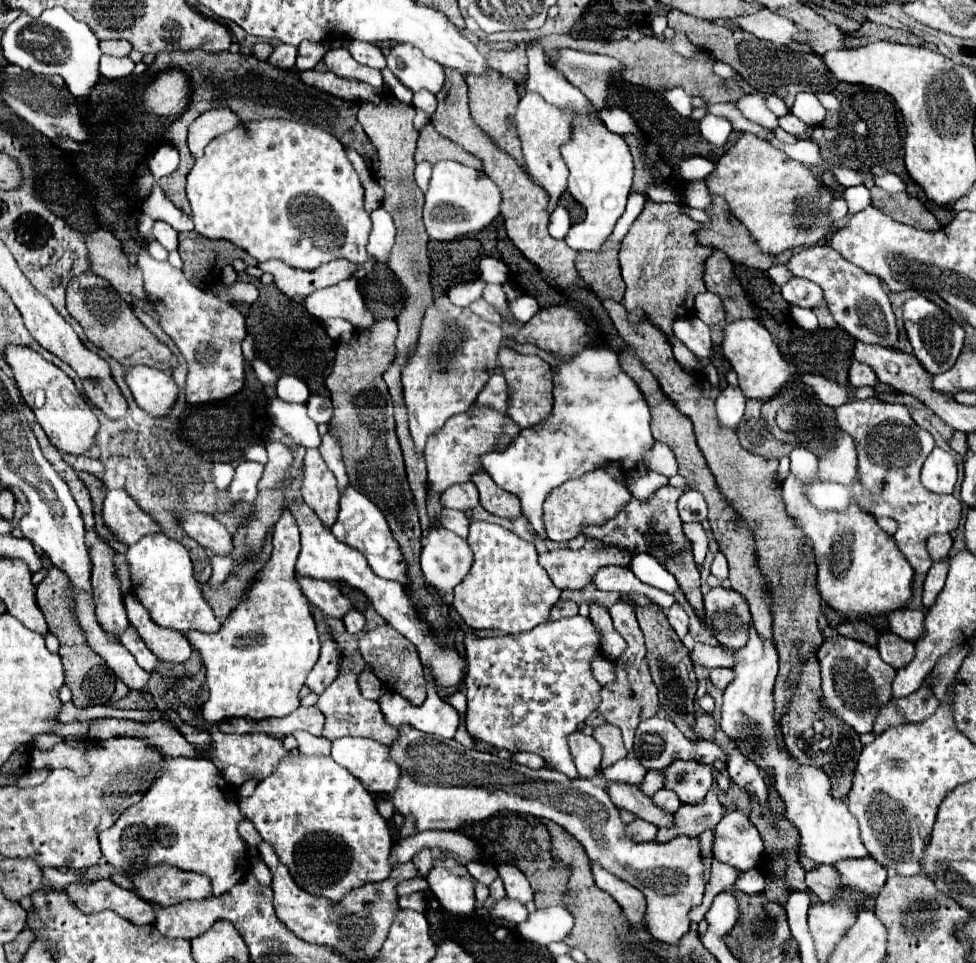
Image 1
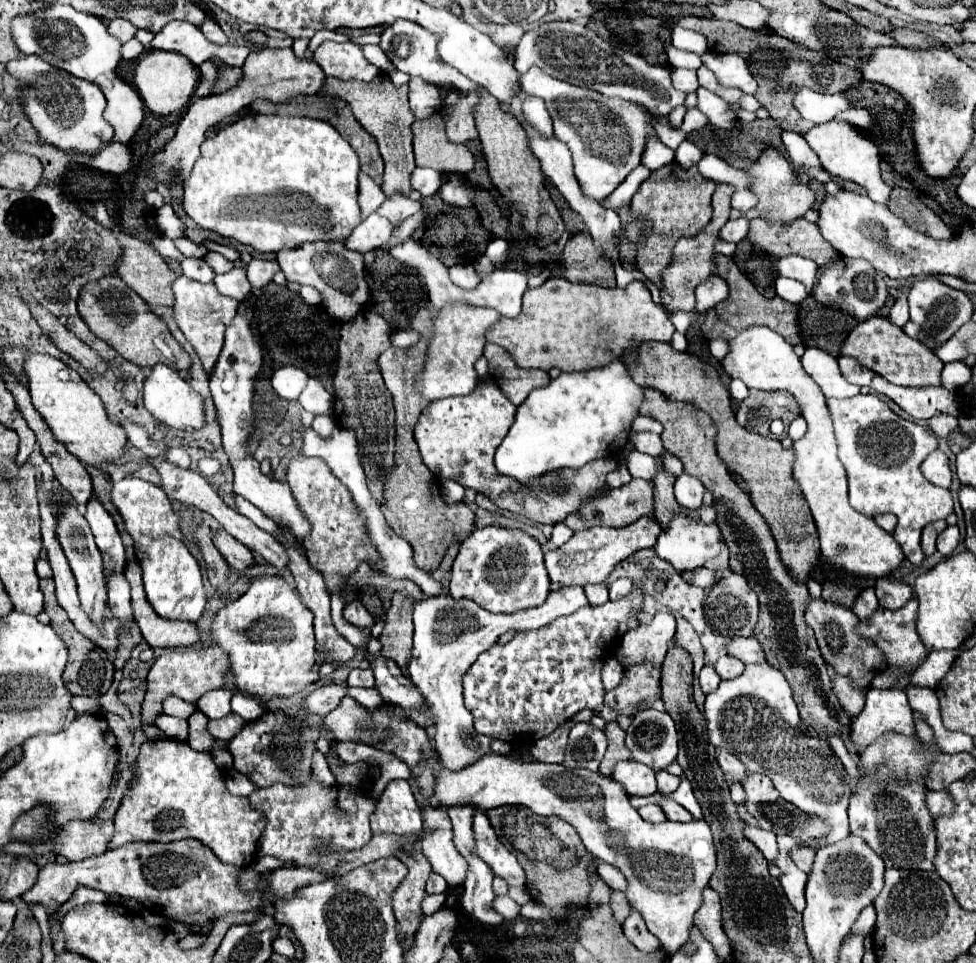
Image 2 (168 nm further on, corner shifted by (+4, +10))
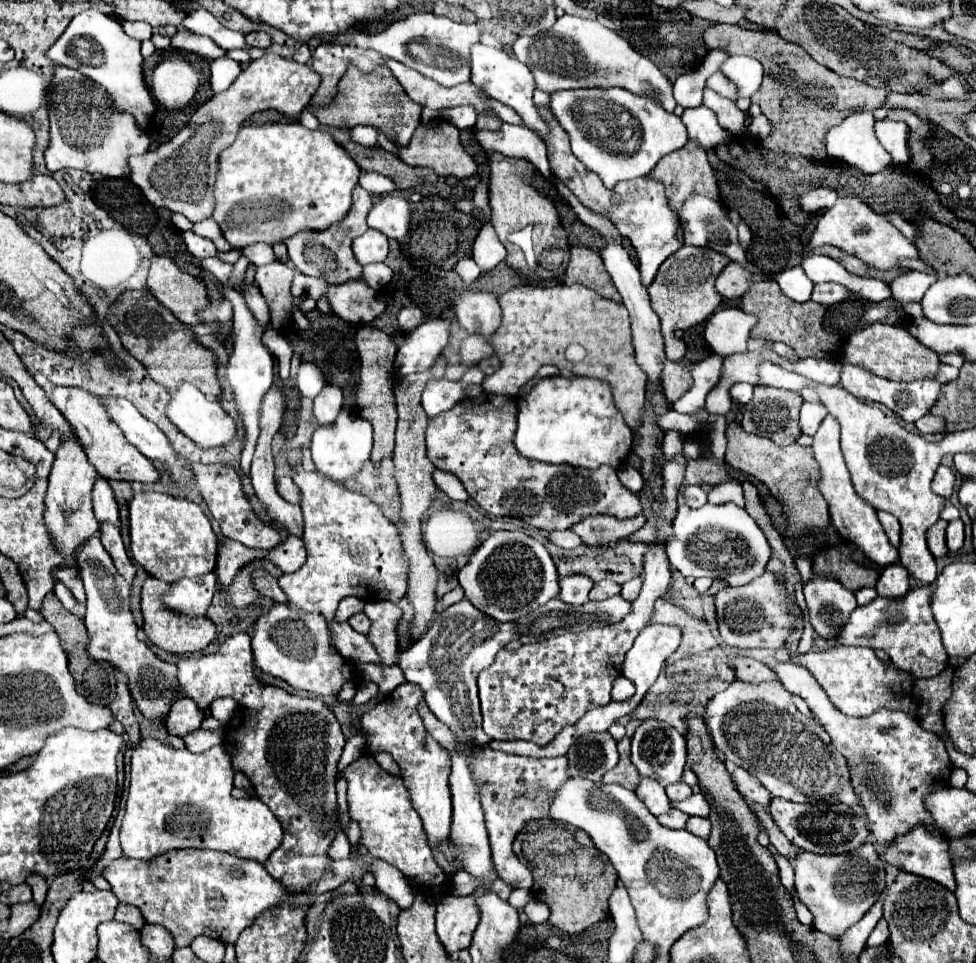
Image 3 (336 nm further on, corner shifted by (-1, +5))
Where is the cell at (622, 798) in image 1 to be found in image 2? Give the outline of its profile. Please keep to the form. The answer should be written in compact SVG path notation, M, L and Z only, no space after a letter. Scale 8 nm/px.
M660 799L658 801L660 805L662 805L662 809L664 809L664 813L666 813L666 817L670 819L670 821L684 821L684 823L688 823L688 821L694 821L694 817L682 807L682 805L678 805L676 801L672 801L672 799Z

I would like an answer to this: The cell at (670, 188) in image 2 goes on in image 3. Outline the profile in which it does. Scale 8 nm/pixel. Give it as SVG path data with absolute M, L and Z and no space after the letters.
M687 142L683 148L667 154L665 158L661 158L661 162L649 172L649 178L655 178L657 182L663 182L665 186L665 194L669 200L671 210L675 210L679 214L683 202L691 196L691 194L707 194L709 198L715 198L719 202L719 184L717 178L713 174L713 168L709 166L707 154L705 150L697 144L697 142Z

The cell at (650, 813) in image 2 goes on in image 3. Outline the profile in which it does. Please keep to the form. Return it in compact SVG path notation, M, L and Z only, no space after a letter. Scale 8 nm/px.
M675 808L667 810L667 814L657 816L657 820L659 820L665 828L685 828L687 818L689 818L687 814L683 814L681 810L675 810Z

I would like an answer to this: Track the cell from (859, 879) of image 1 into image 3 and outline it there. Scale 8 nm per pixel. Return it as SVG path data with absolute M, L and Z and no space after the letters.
M869 842L851 854L801 852L791 864L795 868L797 896L811 910L813 928L831 938L841 936L849 926L859 922L885 890L885 864Z

